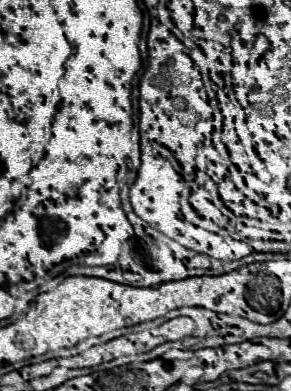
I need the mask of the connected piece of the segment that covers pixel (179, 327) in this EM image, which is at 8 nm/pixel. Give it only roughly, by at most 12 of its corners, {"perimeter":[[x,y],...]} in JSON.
{"perimeter":[[187,316],[163,322],[155,330],[159,342],[183,340],[195,332]]}

